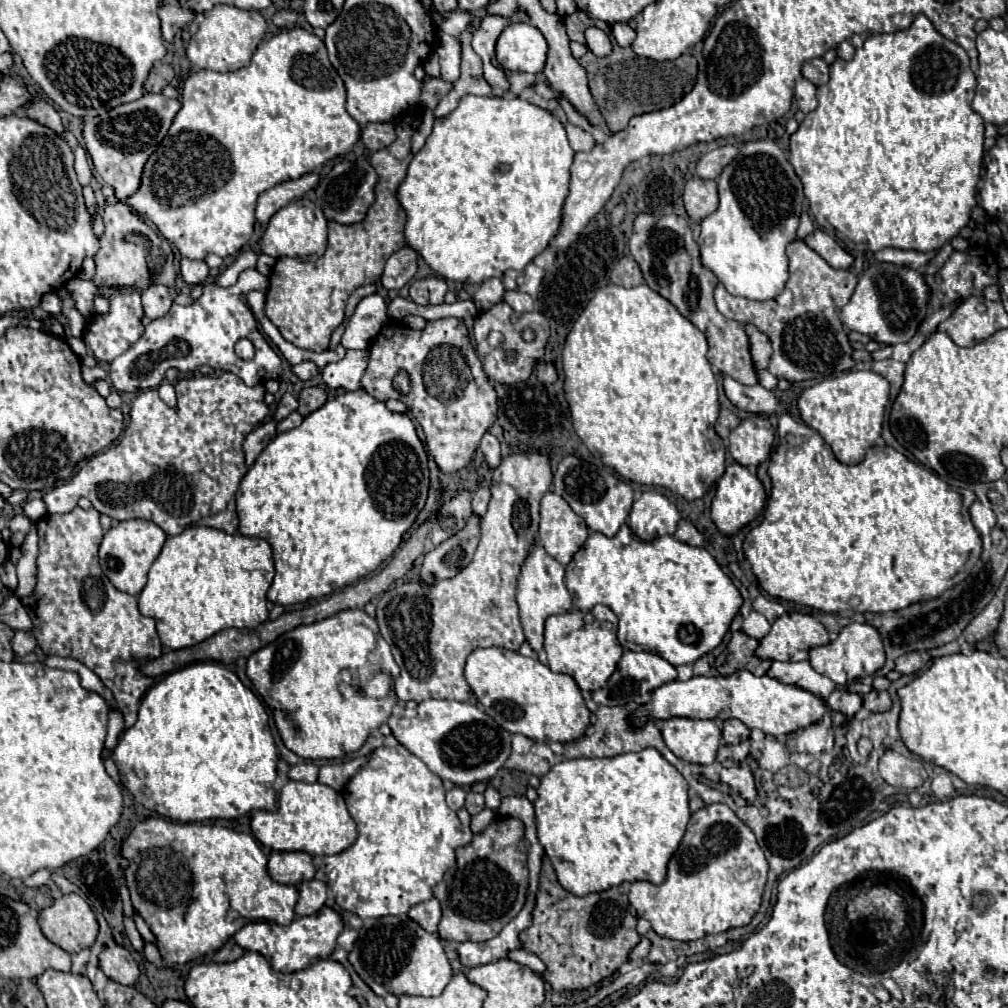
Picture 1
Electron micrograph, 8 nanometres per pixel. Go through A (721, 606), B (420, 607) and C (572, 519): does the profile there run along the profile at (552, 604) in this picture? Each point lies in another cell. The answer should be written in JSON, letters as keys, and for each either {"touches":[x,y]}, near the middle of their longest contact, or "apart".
{"A":{"touches":[567,588]},"B":{"touches":[517,590]},"C":{"touches":[552,557]}}

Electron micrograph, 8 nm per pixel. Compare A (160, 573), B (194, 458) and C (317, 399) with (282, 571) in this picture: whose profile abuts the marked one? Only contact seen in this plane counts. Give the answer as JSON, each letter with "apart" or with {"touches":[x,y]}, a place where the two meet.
{"A":{"touches":[272,558]},"B":{"touches":[234,499]},"C":{"touches":[315,410]}}

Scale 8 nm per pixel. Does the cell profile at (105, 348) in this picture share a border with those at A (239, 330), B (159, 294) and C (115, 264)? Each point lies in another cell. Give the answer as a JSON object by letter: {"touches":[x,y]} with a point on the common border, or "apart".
{"A":{"touches":[128,347]},"B":{"touches":[141,303]},"C":{"touches":[129,289]}}

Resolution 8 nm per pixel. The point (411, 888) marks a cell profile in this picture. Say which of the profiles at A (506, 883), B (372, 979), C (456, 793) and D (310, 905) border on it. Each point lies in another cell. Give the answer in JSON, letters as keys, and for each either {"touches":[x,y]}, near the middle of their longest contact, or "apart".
{"A":{"touches":[452,865]},"B":{"touches":[387,915]},"C":{"touches":[447,804]},"D":{"touches":[326,883]}}

